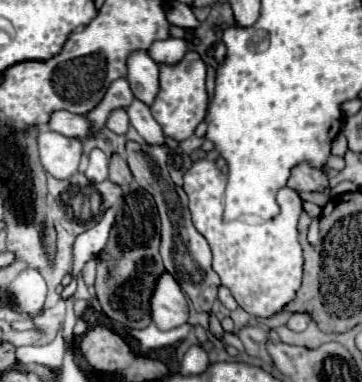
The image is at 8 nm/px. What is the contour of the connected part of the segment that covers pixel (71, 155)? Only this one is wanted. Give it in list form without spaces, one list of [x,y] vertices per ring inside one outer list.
[[[49,129],[39,131],[37,147],[43,169],[55,179],[69,179],[77,171],[79,159],[83,155],[81,141],[61,137]]]

